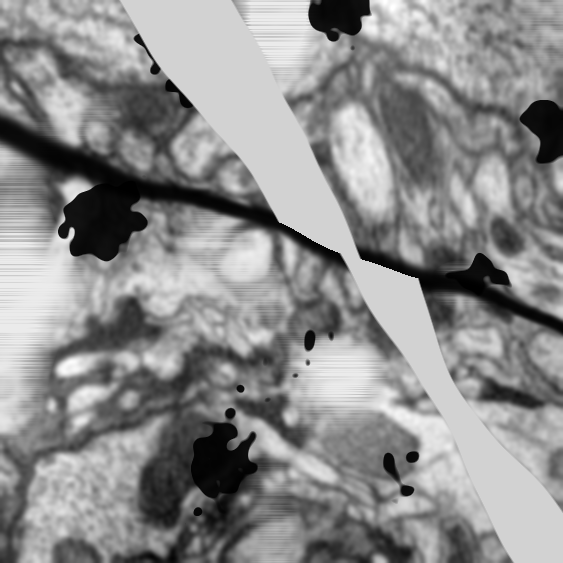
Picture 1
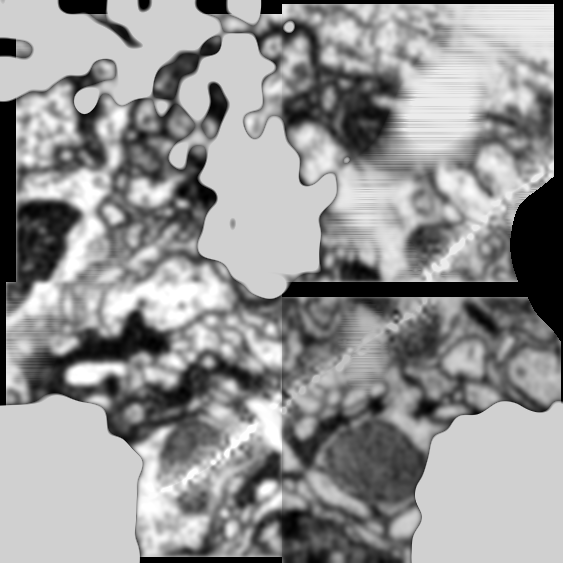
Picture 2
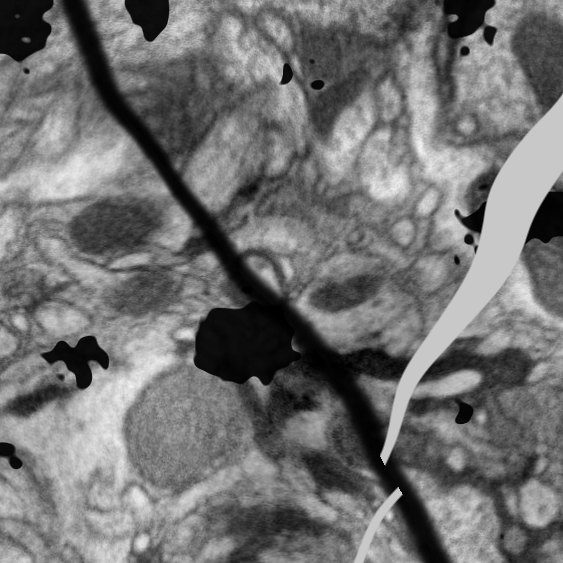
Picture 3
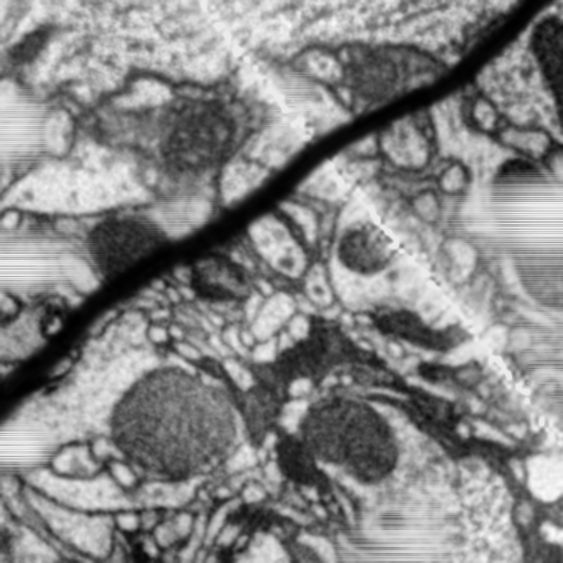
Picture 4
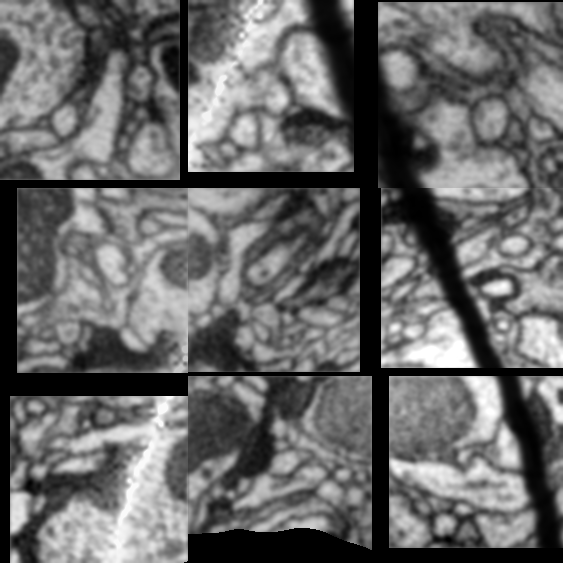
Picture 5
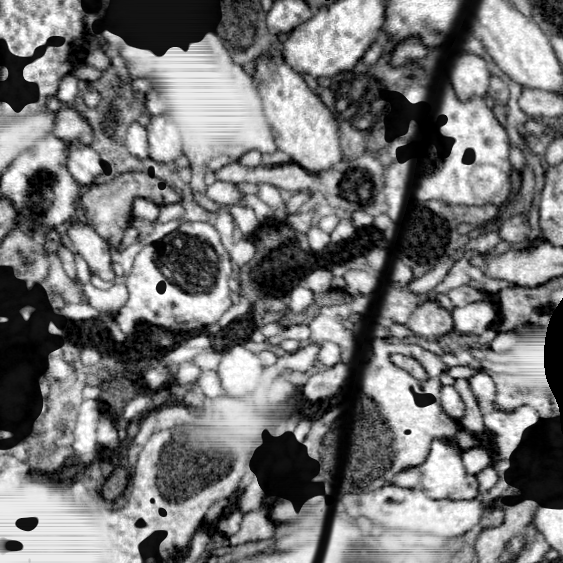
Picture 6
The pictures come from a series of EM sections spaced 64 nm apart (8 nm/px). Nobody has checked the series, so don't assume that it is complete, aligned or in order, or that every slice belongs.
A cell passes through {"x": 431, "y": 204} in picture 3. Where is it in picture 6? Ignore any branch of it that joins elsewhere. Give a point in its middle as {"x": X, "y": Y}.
{"x": 82, "y": 162}

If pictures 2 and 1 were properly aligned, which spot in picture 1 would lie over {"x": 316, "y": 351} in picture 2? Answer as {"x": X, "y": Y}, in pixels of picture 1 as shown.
{"x": 304, "y": 314}

